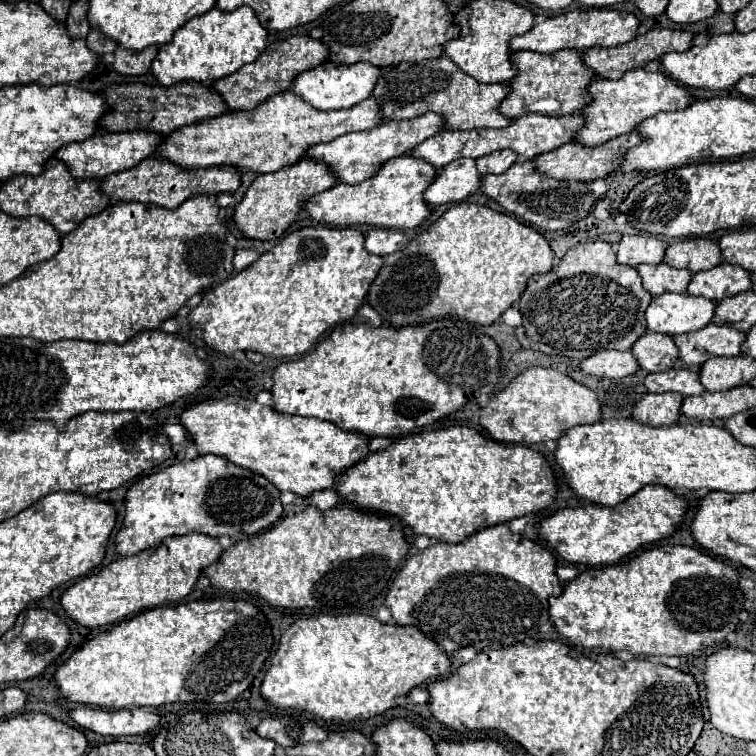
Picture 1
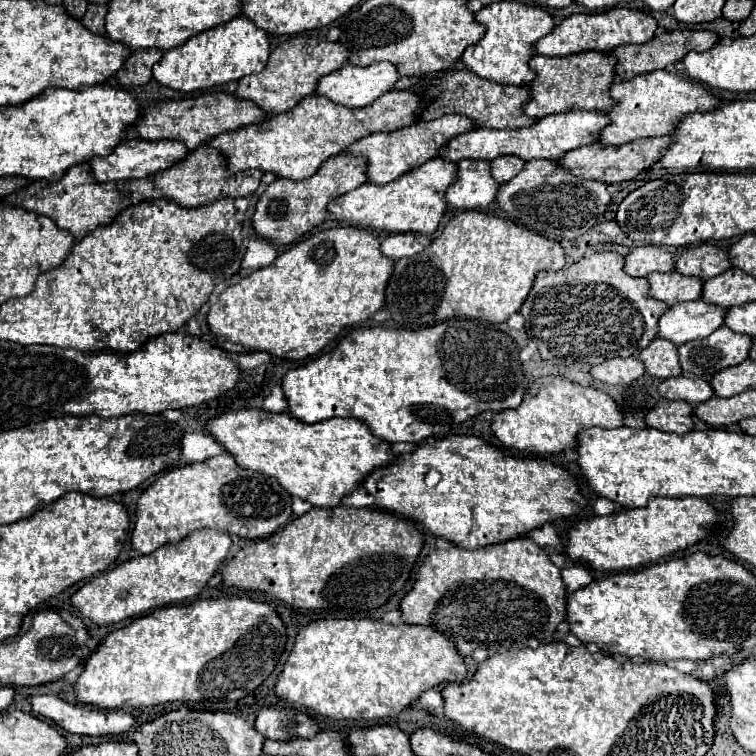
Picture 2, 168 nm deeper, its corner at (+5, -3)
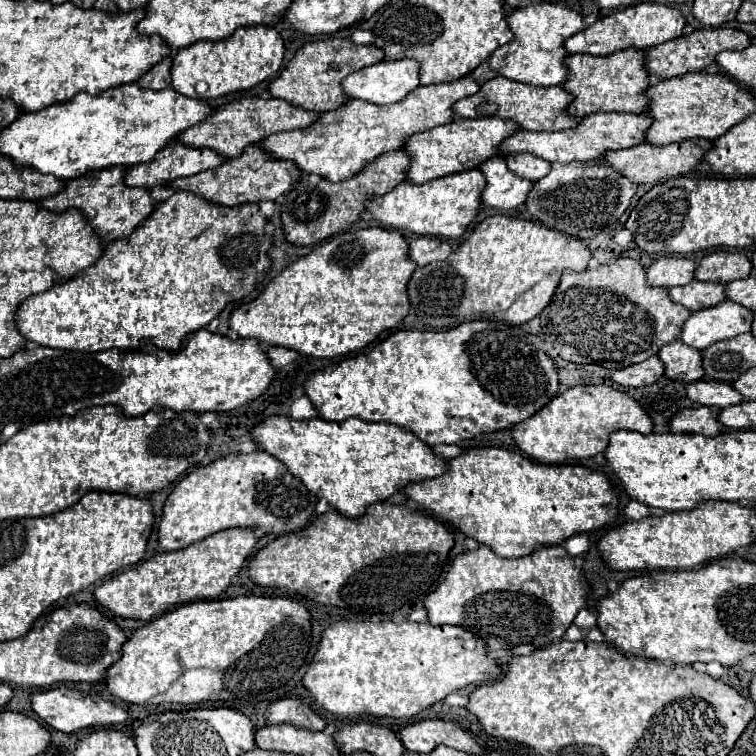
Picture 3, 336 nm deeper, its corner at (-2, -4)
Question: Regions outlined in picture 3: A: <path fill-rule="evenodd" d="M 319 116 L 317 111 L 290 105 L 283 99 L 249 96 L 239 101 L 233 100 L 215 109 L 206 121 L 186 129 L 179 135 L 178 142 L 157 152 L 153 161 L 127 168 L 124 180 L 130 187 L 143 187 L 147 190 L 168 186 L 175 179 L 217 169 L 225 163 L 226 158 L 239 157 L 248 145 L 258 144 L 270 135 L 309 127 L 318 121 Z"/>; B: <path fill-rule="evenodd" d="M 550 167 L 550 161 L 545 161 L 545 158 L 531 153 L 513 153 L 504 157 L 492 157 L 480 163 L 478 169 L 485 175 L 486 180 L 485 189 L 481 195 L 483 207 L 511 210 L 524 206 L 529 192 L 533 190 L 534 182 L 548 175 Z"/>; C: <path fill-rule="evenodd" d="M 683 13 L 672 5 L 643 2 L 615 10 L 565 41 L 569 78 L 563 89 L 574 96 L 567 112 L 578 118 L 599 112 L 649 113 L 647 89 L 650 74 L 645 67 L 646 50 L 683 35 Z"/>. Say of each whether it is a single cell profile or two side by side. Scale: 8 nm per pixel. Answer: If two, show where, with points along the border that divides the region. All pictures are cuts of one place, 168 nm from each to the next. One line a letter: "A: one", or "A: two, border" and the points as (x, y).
A: two, border (178, 142), (198, 147), (210, 147), (225, 158)
B: two, border (503, 157), (506, 165), (516, 174), (534, 181)
C: two, border (645, 50), (643, 48), (630, 47), (605, 55), (588, 53), (568, 54)

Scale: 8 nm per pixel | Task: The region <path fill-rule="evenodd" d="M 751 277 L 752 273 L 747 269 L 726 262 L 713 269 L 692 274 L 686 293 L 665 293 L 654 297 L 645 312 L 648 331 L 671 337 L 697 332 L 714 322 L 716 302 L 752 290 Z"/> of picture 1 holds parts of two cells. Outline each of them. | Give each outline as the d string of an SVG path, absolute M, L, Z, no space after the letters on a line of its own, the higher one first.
M723 262L713 269L692 274L686 292L718 302L752 290L751 277L747 269Z
M665 293L654 297L646 309L648 331L676 337L714 322L716 301L690 293Z

